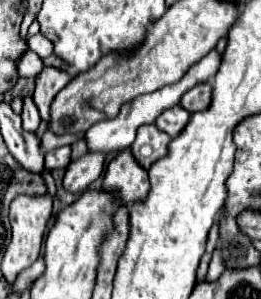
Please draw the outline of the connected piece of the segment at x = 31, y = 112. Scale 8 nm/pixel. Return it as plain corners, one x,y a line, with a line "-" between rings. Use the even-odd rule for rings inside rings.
22,97
24,99
24,119
22,119
22,127
30,133
36,131
36,127
40,125
40,113
36,109
36,103
32,101
32,97

